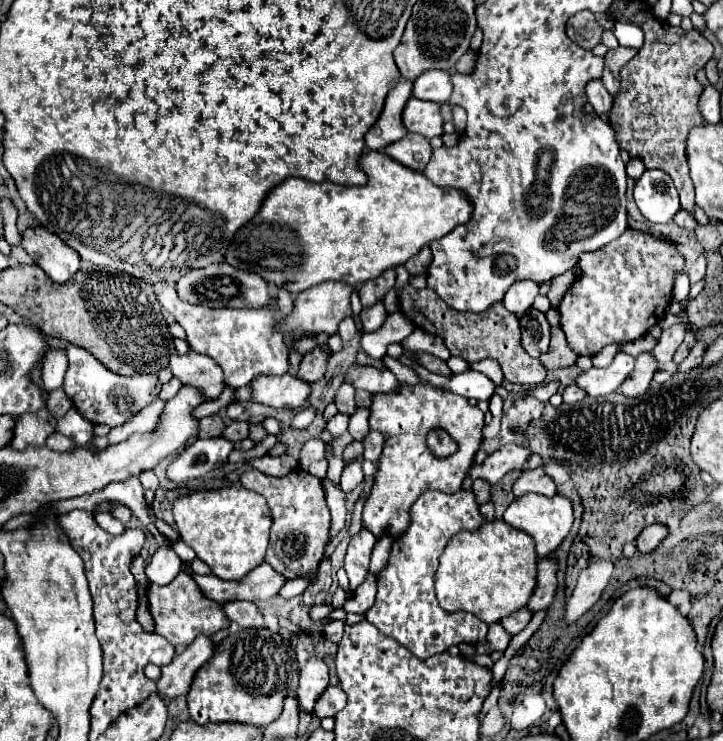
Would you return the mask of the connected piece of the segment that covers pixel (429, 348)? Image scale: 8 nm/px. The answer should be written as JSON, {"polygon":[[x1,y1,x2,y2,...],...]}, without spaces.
{"polygon":[[421,328,413,330,413,334,409,338,405,338,405,342,401,342,401,346,407,350,413,350,413,352,429,352,441,360,449,360,449,356,451,356,445,342,441,342,441,338,437,338,435,334,429,334]]}

